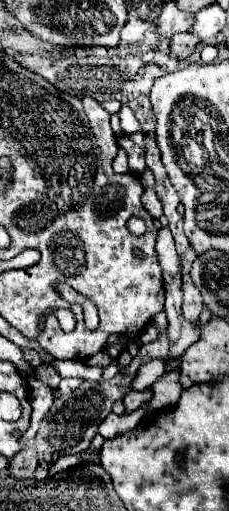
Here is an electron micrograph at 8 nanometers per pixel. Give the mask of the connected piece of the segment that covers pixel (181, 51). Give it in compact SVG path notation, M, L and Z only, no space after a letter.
M179 32L171 38L171 54L177 58L187 58L191 56L193 48L199 44L199 36L195 32Z

